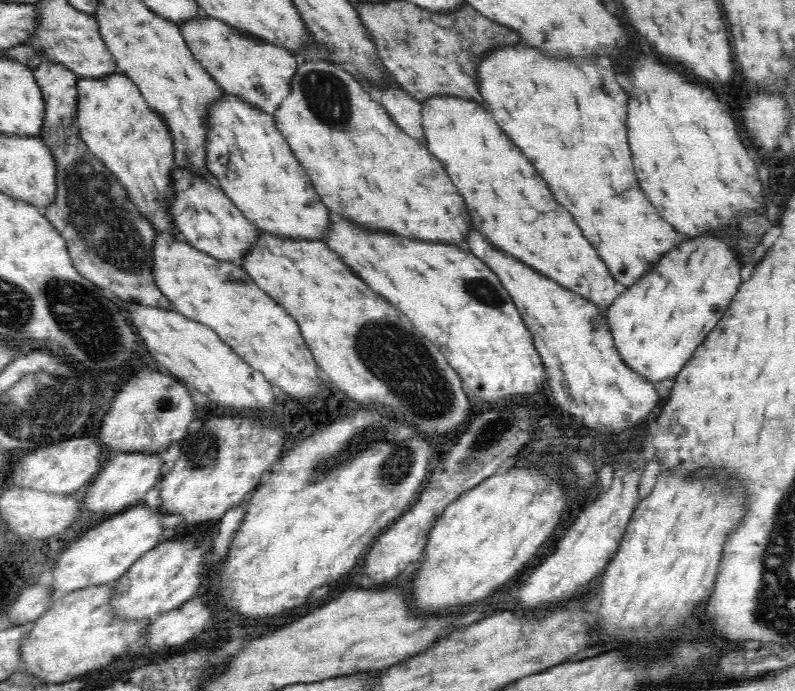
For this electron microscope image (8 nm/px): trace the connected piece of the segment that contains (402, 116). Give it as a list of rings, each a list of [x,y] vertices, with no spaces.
[[[402,87],[400,90],[376,90],[368,89],[374,97],[378,98],[382,105],[390,111],[392,119],[408,130],[408,134],[418,136],[422,134],[420,106]]]

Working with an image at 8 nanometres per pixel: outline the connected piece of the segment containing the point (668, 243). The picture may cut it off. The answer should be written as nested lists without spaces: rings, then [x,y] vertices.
[[[518,44],[518,50],[504,50],[504,54],[494,54],[492,60],[484,62],[484,98],[488,102],[488,110],[492,110],[492,116],[496,118],[496,122],[502,126],[502,130],[510,136],[510,140],[520,148],[520,152],[532,162],[532,166],[542,172],[540,176],[548,182],[552,194],[556,196],[556,200],[560,202],[562,208],[566,208],[574,220],[578,222],[578,226],[582,228],[584,236],[590,240],[590,244],[598,250],[600,258],[606,262],[606,266],[610,268],[610,272],[614,274],[614,278],[618,280],[618,284],[630,288],[634,284],[638,284],[646,272],[652,274],[656,272],[658,262],[668,256],[672,250],[676,250],[680,246],[678,234],[676,230],[662,220],[662,216],[656,212],[656,208],[652,206],[652,202],[648,200],[648,196],[640,190],[638,182],[636,182],[636,174],[634,174],[634,164],[632,164],[632,152],[630,152],[630,142],[628,142],[628,96],[626,92],[618,86],[616,76],[610,70],[604,70],[600,66],[564,66],[564,62],[544,62],[544,58],[536,58],[536,54],[528,54],[528,50],[524,50]]]

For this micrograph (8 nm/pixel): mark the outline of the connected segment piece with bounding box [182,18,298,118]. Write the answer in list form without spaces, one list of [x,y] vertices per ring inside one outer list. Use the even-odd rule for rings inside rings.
[[[204,18],[204,26],[202,22],[184,26],[182,32],[196,60],[212,74],[212,78],[216,78],[220,88],[224,88],[229,96],[242,98],[242,102],[275,118],[282,102],[292,94],[292,80],[298,70],[296,57],[283,48],[270,46],[243,33],[236,34],[236,30],[228,30],[228,26],[212,18]]]

